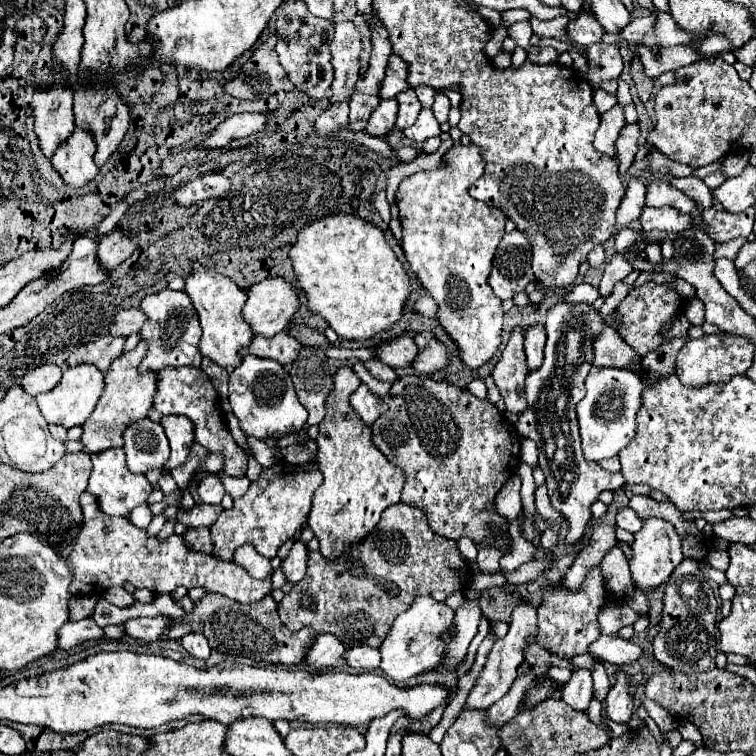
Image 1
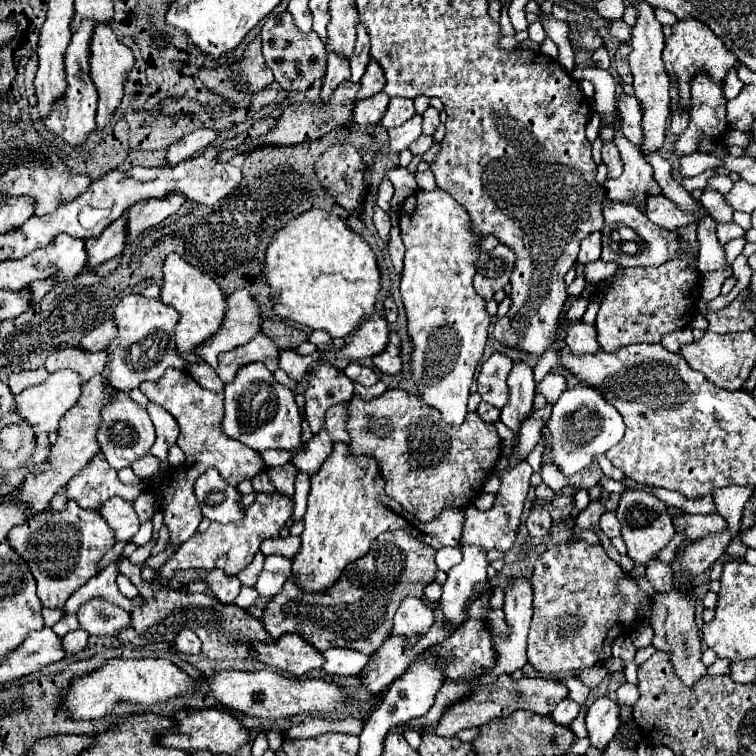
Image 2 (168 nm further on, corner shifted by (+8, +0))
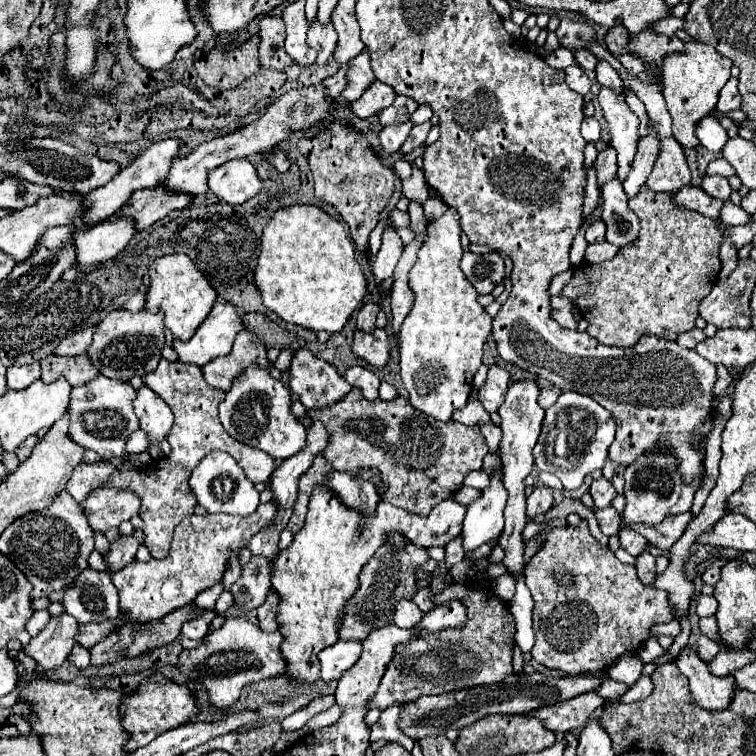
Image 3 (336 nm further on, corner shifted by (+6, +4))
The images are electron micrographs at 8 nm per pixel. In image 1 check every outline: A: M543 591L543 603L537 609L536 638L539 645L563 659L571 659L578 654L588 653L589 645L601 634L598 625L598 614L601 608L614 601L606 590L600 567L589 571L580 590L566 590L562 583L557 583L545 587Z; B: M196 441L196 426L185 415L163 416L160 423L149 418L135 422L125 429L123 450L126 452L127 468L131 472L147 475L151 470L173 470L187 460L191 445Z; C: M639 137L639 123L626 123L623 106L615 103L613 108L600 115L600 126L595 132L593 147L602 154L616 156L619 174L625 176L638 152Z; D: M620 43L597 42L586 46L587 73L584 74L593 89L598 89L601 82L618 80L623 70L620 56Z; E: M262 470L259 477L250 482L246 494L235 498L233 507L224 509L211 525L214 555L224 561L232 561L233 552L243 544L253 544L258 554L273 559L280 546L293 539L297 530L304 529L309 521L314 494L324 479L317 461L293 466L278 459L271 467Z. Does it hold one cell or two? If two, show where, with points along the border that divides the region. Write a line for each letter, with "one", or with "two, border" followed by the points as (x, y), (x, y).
A: one
B: two, border (160, 422), (169, 446), (169, 457), (165, 465), (167, 467)
C: two, border (626, 123), (614, 141), (614, 153), (616, 155)
D: one
E: one

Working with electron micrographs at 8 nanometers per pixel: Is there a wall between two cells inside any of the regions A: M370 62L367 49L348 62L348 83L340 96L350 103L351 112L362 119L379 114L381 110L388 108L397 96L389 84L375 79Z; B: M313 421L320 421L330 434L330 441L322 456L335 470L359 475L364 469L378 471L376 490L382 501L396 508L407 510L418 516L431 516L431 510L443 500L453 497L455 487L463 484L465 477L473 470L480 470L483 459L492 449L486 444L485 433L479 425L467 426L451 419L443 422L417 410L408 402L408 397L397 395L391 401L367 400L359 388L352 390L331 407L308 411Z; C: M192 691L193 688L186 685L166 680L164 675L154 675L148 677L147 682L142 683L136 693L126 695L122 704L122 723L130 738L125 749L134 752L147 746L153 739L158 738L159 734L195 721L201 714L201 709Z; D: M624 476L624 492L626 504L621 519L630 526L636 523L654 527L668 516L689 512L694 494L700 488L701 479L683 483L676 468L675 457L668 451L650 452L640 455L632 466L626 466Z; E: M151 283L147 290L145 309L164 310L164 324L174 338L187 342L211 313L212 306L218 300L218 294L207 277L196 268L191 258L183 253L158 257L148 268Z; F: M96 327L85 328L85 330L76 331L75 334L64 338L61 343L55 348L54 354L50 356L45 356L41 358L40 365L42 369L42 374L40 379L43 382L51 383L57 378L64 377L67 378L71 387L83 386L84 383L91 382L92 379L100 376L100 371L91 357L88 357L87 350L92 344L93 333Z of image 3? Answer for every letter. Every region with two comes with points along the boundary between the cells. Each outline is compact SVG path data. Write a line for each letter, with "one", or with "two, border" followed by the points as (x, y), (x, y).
A: two, border (375, 79), (359, 97), (349, 102)
B: one
C: one
D: one
E: one
F: two, border (54, 353), (58, 356), (85, 354)

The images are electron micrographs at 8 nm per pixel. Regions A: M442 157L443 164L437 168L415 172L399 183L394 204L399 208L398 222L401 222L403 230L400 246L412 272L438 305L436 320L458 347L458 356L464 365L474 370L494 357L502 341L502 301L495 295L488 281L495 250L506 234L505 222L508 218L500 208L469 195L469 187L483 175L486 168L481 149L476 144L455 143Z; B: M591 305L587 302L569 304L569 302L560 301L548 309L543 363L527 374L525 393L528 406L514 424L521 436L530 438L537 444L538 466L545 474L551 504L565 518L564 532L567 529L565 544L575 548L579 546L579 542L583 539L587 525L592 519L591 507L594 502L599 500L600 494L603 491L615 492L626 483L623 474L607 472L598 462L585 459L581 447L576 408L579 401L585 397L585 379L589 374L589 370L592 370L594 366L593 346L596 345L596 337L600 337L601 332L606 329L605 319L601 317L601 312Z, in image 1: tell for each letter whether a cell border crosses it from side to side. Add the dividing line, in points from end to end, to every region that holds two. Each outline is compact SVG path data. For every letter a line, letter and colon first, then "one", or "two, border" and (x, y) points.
A: one
B: one

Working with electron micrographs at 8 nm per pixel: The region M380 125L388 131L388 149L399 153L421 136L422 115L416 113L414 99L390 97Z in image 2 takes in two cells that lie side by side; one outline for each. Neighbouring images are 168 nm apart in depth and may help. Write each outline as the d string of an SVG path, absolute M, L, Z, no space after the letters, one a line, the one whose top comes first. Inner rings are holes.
M390 97L389 105L381 118L380 125L389 131L409 121L415 113L414 99Z
M415 113L411 119L401 126L388 131L388 149L395 153L408 150L409 145L422 134L422 115Z

